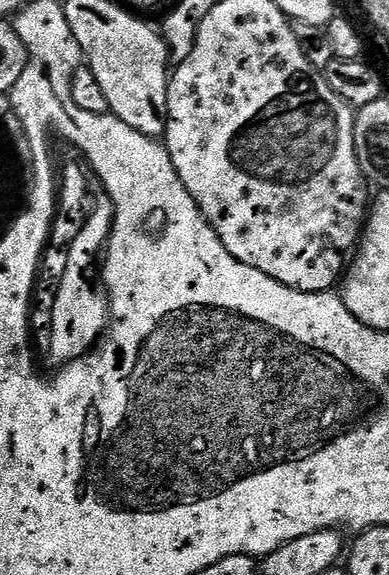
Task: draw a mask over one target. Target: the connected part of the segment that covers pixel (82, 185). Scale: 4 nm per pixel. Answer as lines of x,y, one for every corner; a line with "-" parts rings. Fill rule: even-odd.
46,125
43,132
45,140
45,161
48,161
49,193
55,200
59,196
59,174
61,172
60,160
65,163
65,177
62,178
61,184
65,187
65,192
73,196
65,204
65,213
54,214
50,218
49,224
45,224
45,240
41,240
41,248
37,248
37,260
33,260
33,276
29,276
29,296
25,296
25,352
33,352
32,358
29,359
29,372
41,380
41,384
57,384
65,372
69,372
69,359
66,356
59,356
55,352
55,344
66,344
63,338
55,342
57,336
51,336
49,330
53,329
53,322
47,320
47,298
55,298
61,272
65,266
65,260
69,256
69,250
77,236
87,228
91,216
95,214
97,200
99,196
105,196
111,206
117,205
117,200
112,200
113,192
109,192
109,184
105,184
103,171
97,169
93,164
93,156
69,136
69,132
61,132
61,128
54,128
52,125
-
45,272
49,272
48,278

